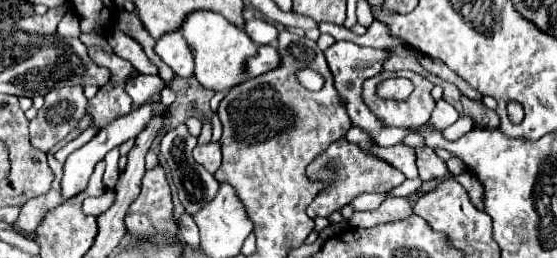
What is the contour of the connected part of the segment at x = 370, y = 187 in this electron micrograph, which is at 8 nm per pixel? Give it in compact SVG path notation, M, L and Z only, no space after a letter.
M341 139L330 145L324 153L320 153L320 157L316 157L308 169L306 169L306 177L310 181L318 181L318 179L330 179L330 187L326 191L322 191L308 207L306 213L308 217L316 219L316 217L330 217L334 211L340 211L344 205L352 203L354 197L362 195L362 193L386 193L392 191L394 187L398 187L406 177L394 169L392 165L384 163L382 159L376 159L372 155L366 155L358 149L358 145L348 143Z

